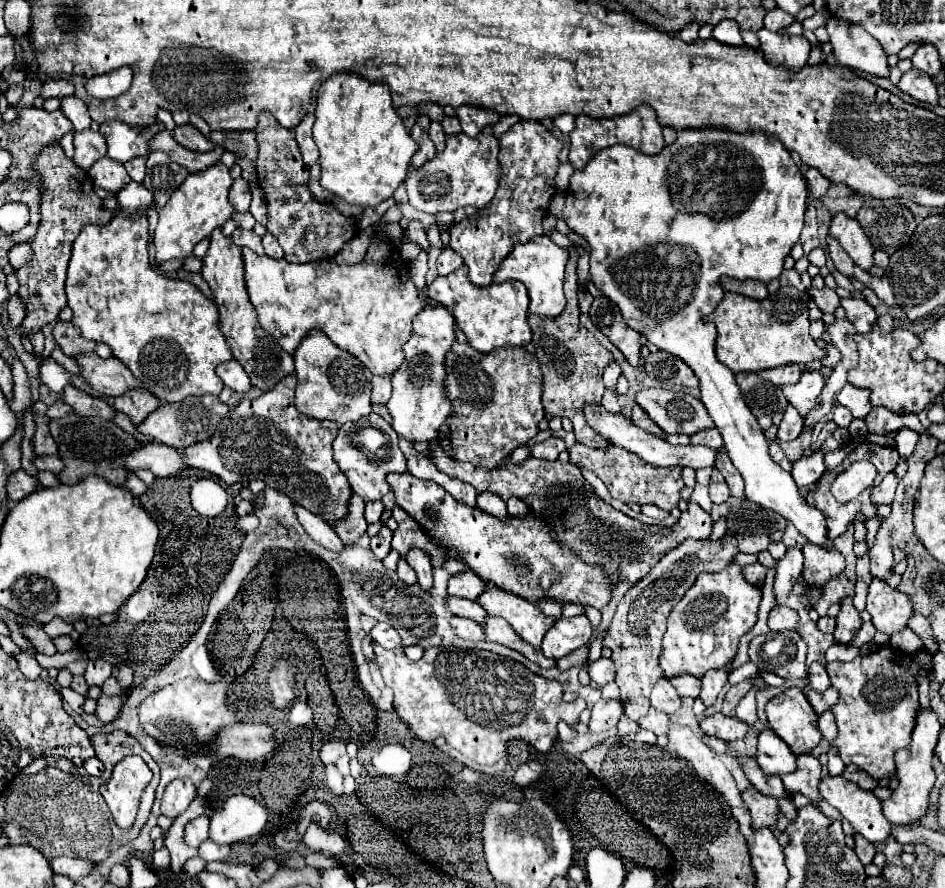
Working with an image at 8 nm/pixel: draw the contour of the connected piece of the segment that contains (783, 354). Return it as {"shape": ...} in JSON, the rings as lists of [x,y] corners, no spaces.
{"shape":[[[780,287],[778,293],[768,295],[762,301],[726,293],[720,305],[708,315],[716,325],[716,357],[720,363],[730,367],[734,373],[740,371],[764,371],[788,363],[806,365],[810,361],[822,359],[824,349],[820,349],[808,335],[808,293],[800,293],[794,287]]]}

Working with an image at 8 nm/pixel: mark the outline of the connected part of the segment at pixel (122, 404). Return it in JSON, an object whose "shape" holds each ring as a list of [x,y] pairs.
{"shape":[[[128,389],[128,393],[112,399],[112,407],[126,413],[134,425],[140,425],[158,405],[160,401],[146,389]]]}

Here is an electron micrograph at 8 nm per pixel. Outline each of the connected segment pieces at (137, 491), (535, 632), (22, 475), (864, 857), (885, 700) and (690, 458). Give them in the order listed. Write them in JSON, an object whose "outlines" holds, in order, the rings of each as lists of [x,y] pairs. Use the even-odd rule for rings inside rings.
{"outlines":[[[[130,473],[130,475],[128,475],[128,481],[124,483],[124,487],[130,489],[136,497],[143,495],[147,489],[146,484],[140,479],[140,477],[138,477],[138,475],[136,475],[136,473]]],[[[486,587],[476,601],[486,609],[490,617],[506,619],[512,629],[534,647],[542,645],[546,631],[550,629],[550,625],[554,625],[554,619],[542,615],[542,611],[534,603],[498,587]]],[[[18,469],[18,471],[12,473],[12,477],[8,477],[8,485],[6,485],[8,499],[10,501],[20,501],[26,495],[30,495],[32,491],[36,491],[36,487],[38,487],[38,479],[28,475],[26,471]]],[[[854,835],[854,839],[856,839],[856,855],[858,855],[858,859],[862,861],[862,865],[870,865],[872,863],[872,859],[874,859],[874,855],[876,855],[876,847],[870,843],[870,841],[866,841],[862,835]]],[[[880,647],[868,657],[856,657],[850,663],[828,663],[828,675],[832,687],[838,689],[840,699],[832,707],[836,715],[838,735],[830,743],[838,749],[846,765],[854,763],[874,779],[888,779],[894,775],[894,753],[910,745],[918,709],[918,685],[916,675],[928,675],[920,669],[912,655],[900,653],[892,647]]],[[[586,405],[584,415],[586,415],[586,421],[590,423],[590,427],[594,431],[598,431],[606,439],[610,439],[614,445],[620,445],[620,447],[636,453],[638,457],[642,457],[650,465],[656,465],[656,467],[692,467],[692,469],[702,469],[702,467],[714,467],[716,465],[716,451],[714,449],[702,447],[702,445],[698,445],[698,447],[696,445],[674,447],[668,441],[658,439],[656,435],[642,431],[640,427],[636,427],[624,415],[612,415],[612,413],[608,413],[602,405]]]]}

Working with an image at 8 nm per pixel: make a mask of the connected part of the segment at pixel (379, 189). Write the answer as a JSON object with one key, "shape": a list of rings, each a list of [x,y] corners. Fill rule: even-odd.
{"shape":[[[336,73],[322,83],[316,99],[316,123],[314,141],[320,149],[320,185],[334,195],[346,199],[352,205],[376,207],[390,199],[398,185],[406,179],[410,161],[418,151],[418,143],[406,131],[402,119],[396,115],[390,99],[390,91],[382,83],[370,83],[356,73]]]}

